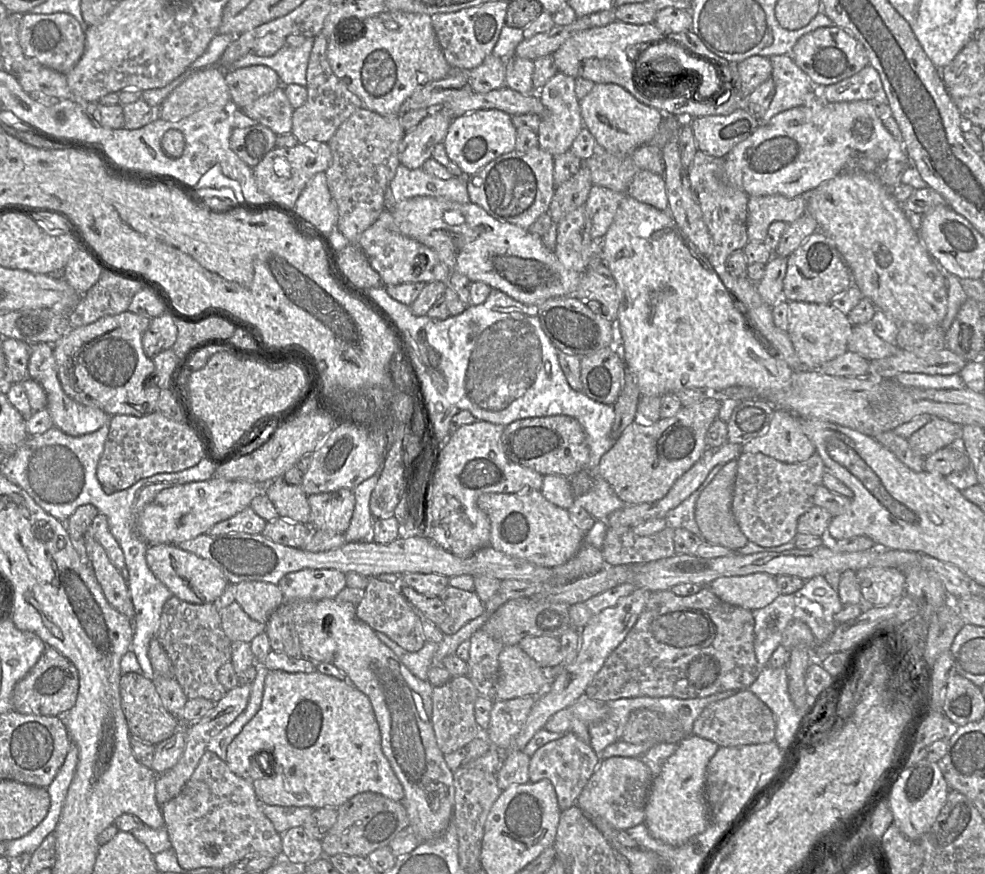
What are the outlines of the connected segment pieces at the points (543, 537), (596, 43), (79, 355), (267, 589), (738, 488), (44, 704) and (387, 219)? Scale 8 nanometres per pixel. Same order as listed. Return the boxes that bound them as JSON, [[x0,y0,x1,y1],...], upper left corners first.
[[477,490,586,568],[551,20,725,102],[53,311,161,417],[235,581,285,623],[731,452,826,547],[13,647,79,716],[358,209,452,286]]

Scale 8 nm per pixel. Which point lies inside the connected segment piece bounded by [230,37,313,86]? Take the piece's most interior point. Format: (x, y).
(290, 63)

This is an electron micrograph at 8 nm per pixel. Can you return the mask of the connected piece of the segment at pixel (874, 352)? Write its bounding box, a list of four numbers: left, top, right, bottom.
[847,322,900,361]

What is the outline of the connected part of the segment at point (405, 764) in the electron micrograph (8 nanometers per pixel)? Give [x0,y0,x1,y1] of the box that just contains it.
[297,599,454,841]

